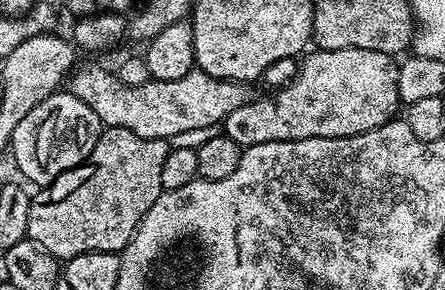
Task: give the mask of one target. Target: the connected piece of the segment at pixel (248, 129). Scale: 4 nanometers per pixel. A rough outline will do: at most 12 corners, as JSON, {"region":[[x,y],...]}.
{"region":[[312,52],[298,78],[224,121],[260,142],[364,134],[399,115],[400,64]]}

